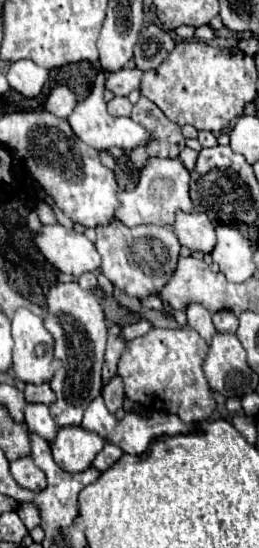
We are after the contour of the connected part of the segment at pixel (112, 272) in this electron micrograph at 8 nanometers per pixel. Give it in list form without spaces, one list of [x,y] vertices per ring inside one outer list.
[[[113,221],[107,227],[97,227],[97,251],[103,259],[101,273],[119,289],[123,289],[131,297],[145,297],[149,293],[157,293],[171,277],[181,243],[177,241],[173,227],[159,225],[141,225],[141,227],[125,227],[121,221]]]

